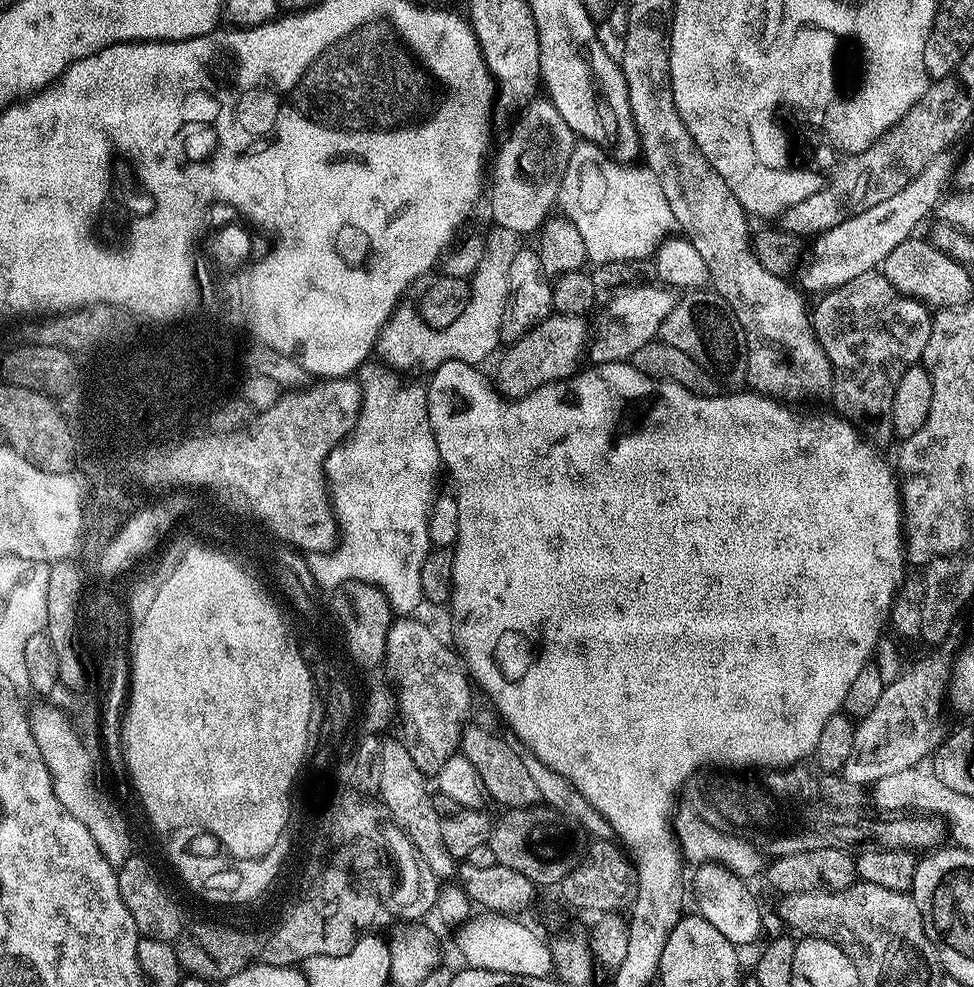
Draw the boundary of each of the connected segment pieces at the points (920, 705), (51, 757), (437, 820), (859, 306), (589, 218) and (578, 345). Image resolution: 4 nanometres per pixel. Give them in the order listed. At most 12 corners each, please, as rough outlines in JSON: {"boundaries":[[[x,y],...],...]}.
{"boundaries":[[[932,650],[855,725],[842,778],[871,786],[931,757],[950,660]],[[56,708],[30,716],[58,802],[114,866],[133,855],[124,816]],[[382,740],[378,796],[440,880],[456,874],[427,777]],[[880,270],[810,315],[830,404],[894,440],[894,390],[923,361],[933,313]],[[567,156],[558,208],[593,265],[647,260],[676,219],[647,166]],[[553,314],[499,353],[519,398],[565,380],[590,344],[583,315]]]}

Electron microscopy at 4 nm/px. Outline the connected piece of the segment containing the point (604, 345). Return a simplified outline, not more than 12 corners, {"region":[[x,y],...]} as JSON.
{"region":[[644,282],[617,291],[591,359],[631,361],[657,339],[674,300]]}

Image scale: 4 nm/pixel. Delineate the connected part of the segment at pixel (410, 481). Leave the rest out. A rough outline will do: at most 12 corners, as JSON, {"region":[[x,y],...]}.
{"region":[[363,369],[324,459],[338,539],[313,578],[425,603],[440,451],[427,387]]}

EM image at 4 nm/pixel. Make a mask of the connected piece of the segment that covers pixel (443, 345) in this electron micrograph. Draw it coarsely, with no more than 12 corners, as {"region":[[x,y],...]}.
{"region":[[490,228],[456,328],[420,332],[424,364],[480,366],[501,347],[508,271],[522,244]]}

